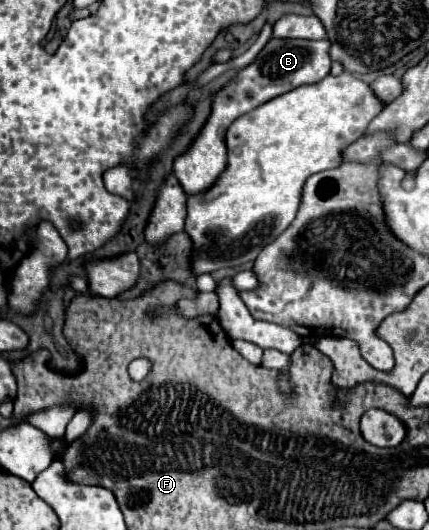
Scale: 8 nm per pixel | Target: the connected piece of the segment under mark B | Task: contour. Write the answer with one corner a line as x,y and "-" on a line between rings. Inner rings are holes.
270,39
268,45
260,51
256,61
244,67
230,83
224,87
212,105
212,115
198,139
192,143
184,155
177,157
173,167
176,179
180,181
186,195
198,195
208,191
216,177
226,169
226,131
228,127
242,117
244,113
260,107
262,103
284,95
300,85
318,83
330,73
330,41
304,41
304,39

